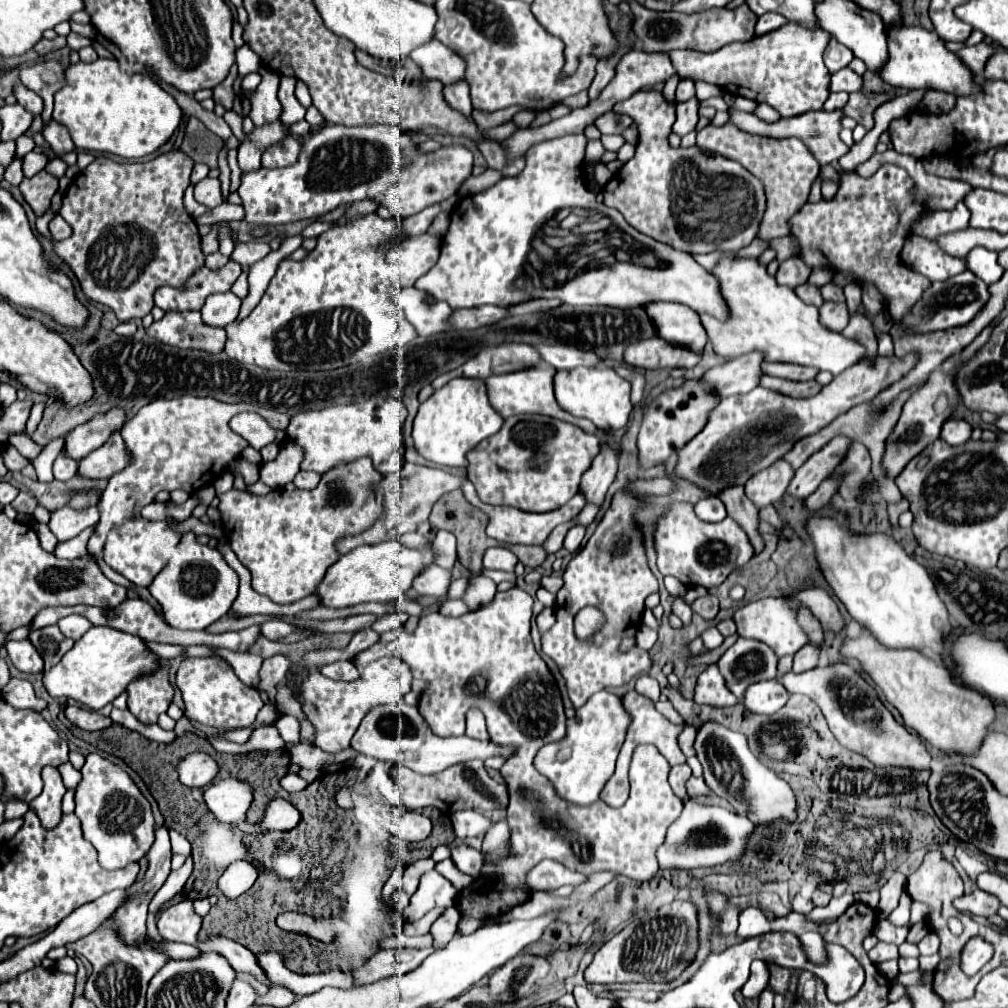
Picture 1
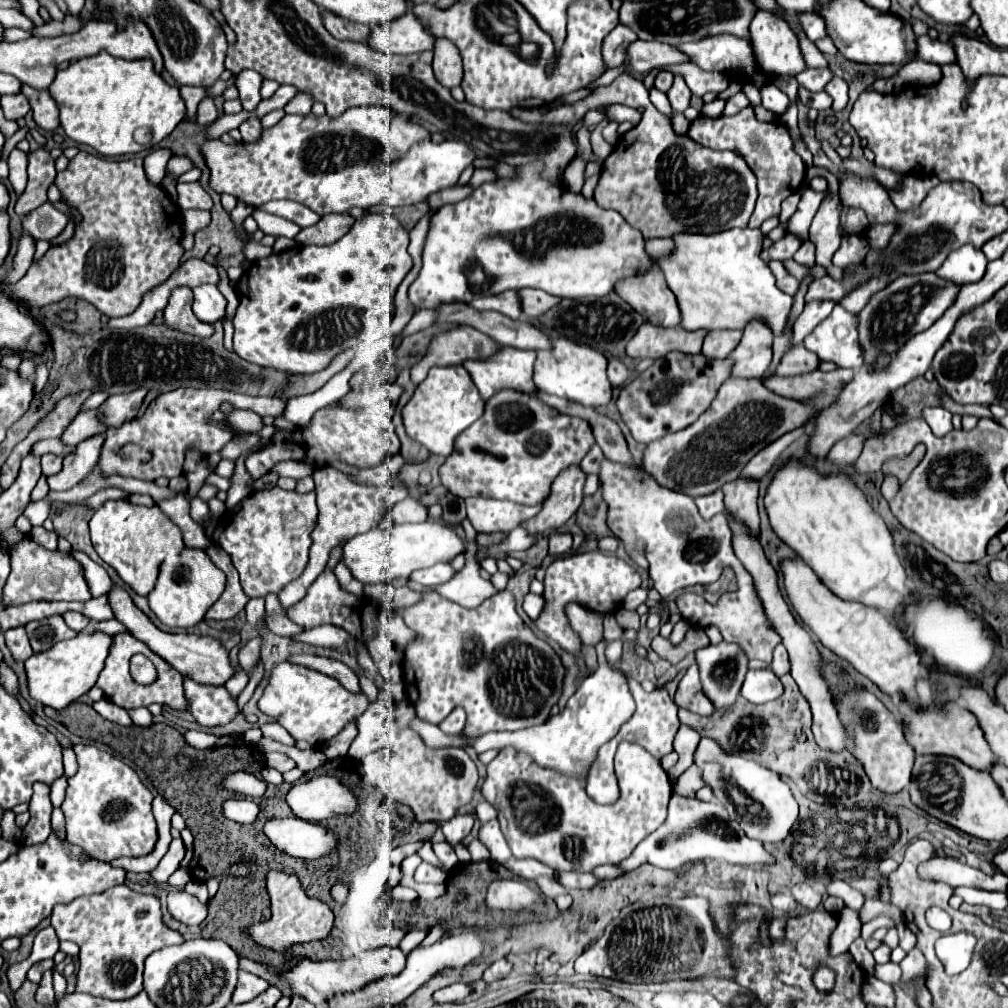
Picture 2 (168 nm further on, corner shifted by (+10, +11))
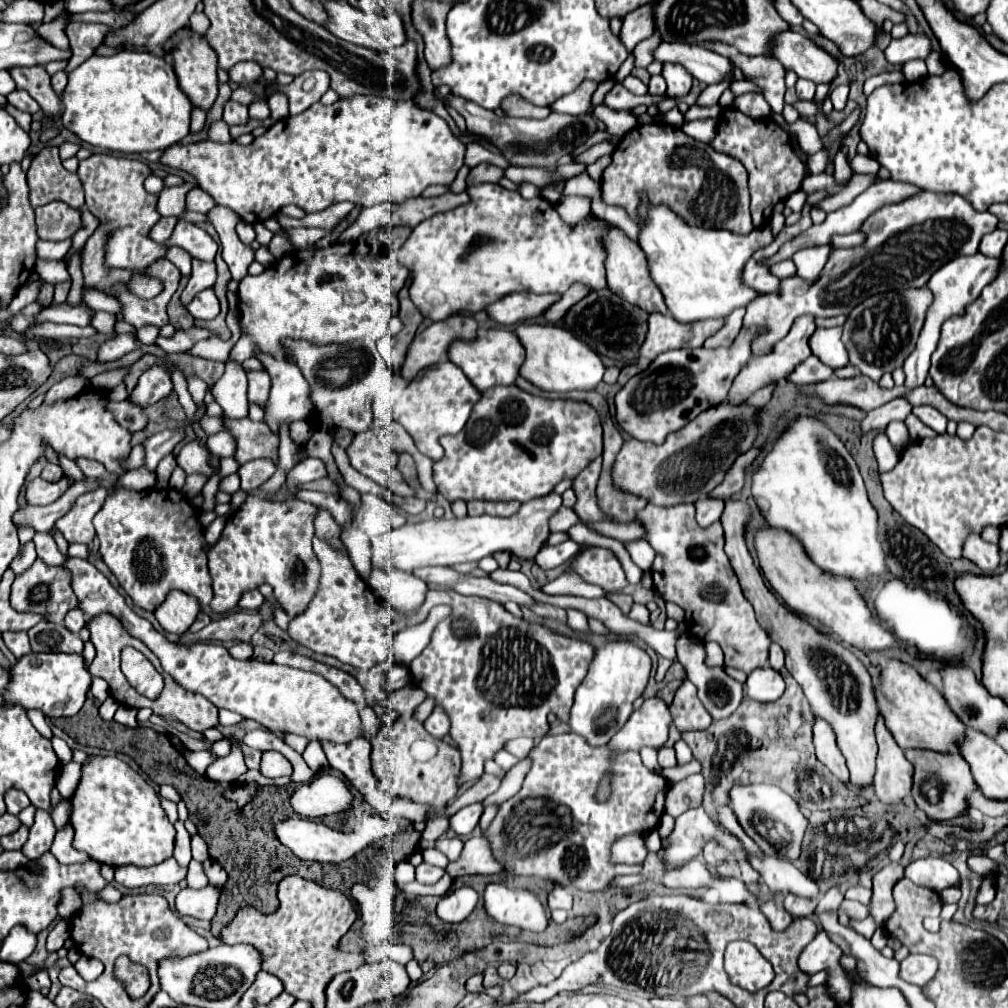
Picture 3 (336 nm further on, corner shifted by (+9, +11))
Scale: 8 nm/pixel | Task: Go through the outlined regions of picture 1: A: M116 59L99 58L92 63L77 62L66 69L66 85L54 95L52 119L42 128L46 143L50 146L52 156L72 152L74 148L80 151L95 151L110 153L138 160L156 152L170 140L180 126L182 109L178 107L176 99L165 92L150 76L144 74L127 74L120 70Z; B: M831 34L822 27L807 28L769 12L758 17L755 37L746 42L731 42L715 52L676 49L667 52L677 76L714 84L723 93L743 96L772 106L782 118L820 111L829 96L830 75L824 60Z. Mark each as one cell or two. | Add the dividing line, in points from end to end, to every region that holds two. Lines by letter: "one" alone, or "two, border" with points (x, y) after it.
A: two, border (52, 119), (60, 122), (65, 127), (75, 147)
B: two, border (789, 21), (777, 29), (755, 35)

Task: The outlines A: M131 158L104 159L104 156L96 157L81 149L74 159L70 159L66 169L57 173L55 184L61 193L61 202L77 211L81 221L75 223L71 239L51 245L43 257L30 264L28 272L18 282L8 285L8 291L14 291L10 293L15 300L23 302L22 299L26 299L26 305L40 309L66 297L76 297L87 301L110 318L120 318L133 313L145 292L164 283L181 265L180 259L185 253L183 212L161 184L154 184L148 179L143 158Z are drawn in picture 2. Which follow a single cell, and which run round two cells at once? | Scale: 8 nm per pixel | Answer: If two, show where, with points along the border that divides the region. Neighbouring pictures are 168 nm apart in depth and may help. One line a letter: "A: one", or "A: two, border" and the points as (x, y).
A: one

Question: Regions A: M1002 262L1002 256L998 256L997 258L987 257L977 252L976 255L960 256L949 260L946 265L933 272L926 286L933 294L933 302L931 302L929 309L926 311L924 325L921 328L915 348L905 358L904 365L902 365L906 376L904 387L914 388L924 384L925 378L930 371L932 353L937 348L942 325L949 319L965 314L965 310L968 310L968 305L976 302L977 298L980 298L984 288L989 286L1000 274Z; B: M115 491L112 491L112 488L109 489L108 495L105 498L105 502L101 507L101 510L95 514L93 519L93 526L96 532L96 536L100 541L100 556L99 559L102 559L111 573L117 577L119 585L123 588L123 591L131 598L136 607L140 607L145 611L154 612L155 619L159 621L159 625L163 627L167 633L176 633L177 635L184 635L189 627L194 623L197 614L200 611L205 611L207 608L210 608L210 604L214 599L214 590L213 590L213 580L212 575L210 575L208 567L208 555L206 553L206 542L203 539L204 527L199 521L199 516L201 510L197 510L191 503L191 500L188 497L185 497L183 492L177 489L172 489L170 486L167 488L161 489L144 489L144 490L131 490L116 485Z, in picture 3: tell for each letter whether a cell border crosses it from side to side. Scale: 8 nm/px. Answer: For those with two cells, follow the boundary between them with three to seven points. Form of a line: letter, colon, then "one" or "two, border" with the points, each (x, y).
A: one
B: two, border (201, 610), (189, 594), (180, 589), (173, 589), (153, 611)

